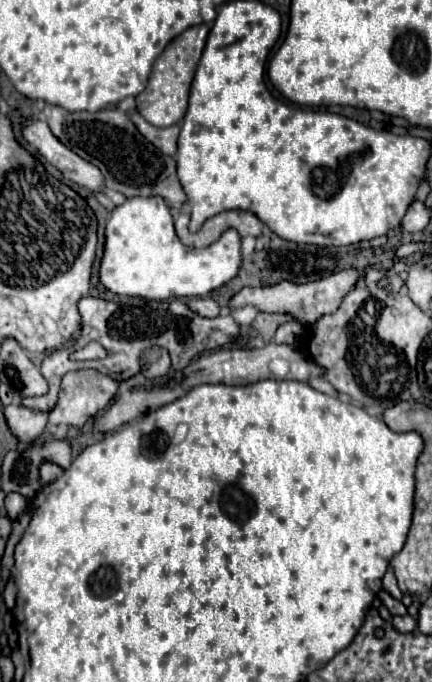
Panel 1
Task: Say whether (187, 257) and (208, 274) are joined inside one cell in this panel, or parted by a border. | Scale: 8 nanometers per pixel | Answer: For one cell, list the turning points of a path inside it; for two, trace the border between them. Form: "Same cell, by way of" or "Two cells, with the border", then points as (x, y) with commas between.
Same cell, by way of (195, 271)

